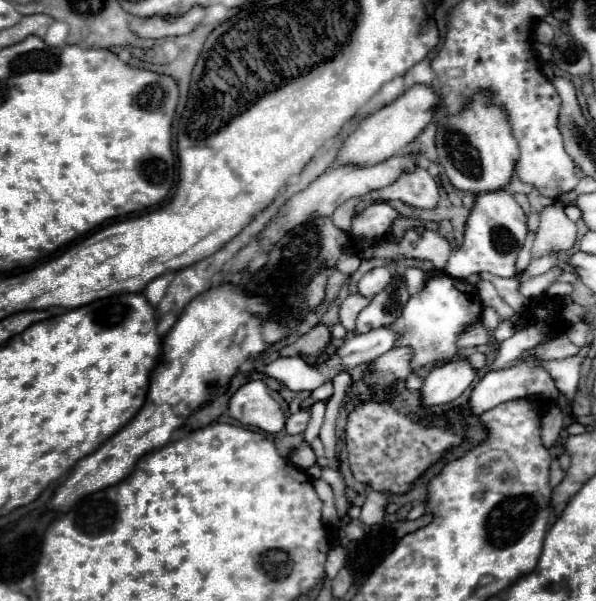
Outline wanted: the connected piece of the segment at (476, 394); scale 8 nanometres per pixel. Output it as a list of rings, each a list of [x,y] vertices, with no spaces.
[[[527,357],[527,359],[517,359],[517,363],[507,367],[507,369],[489,371],[473,387],[473,393],[471,393],[471,399],[469,399],[471,413],[481,415],[481,413],[497,407],[499,403],[513,401],[513,399],[525,399],[525,397],[531,397],[533,393],[543,393],[549,401],[557,401],[559,399],[559,389],[555,387],[551,375],[541,367],[541,363],[543,363],[543,359],[539,359],[539,357]]]

